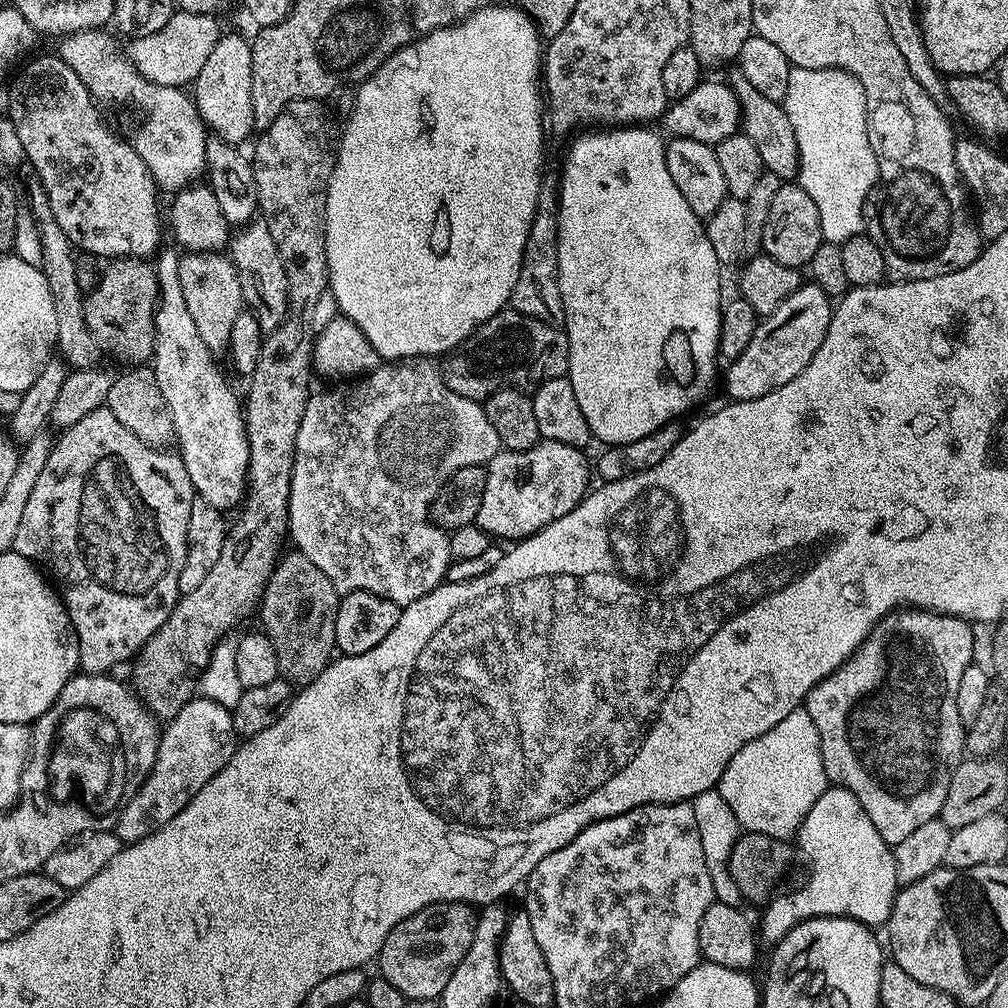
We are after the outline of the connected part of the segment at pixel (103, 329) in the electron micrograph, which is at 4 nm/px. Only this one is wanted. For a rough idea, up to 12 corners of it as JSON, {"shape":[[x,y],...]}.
{"shape":[[116,258],[84,301],[105,353],[151,361],[160,283]]}

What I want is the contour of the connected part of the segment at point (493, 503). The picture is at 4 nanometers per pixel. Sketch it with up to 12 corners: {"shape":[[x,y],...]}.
{"shape":[[546,439],[486,465],[475,524],[519,542],[590,491],[581,449]]}

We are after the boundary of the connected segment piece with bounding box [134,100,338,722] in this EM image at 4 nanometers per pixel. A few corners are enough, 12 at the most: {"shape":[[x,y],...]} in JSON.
{"shape":[[290,102],[250,159],[288,309],[242,404],[248,482],[218,562],[135,657],[167,722],[257,611],[288,530],[328,291],[327,103]]}

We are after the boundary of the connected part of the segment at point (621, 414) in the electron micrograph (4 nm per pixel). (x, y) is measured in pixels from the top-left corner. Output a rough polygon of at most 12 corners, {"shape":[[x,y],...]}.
{"shape":[[652,126],[558,175],[568,380],[601,445],[717,387],[722,265]]}

